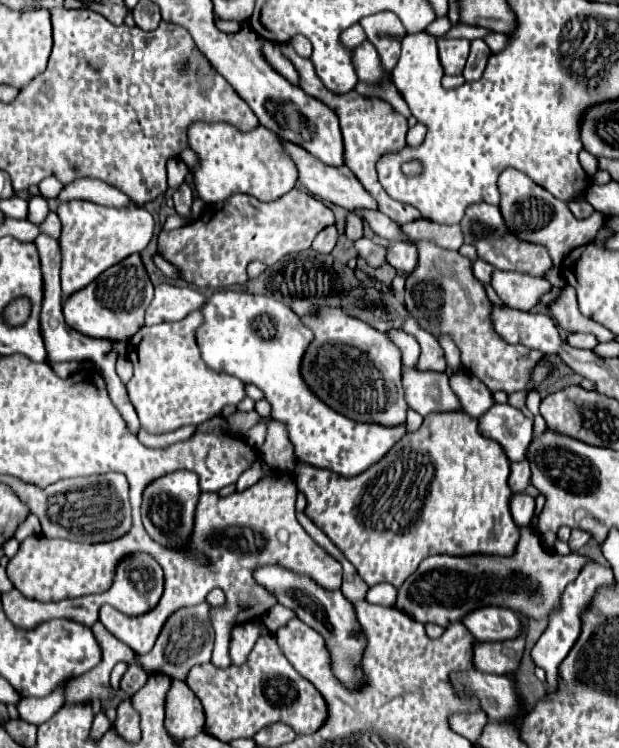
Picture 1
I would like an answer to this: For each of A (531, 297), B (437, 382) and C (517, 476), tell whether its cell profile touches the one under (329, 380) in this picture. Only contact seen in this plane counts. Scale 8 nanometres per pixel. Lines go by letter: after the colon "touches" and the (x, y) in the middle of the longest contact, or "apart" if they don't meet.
A: apart
B: touches (402, 388)
C: apart

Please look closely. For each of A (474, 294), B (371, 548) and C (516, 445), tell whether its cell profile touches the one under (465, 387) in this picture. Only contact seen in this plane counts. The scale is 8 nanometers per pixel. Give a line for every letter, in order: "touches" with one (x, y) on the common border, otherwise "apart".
A: touches (479, 379)
B: touches (469, 414)
C: touches (487, 411)

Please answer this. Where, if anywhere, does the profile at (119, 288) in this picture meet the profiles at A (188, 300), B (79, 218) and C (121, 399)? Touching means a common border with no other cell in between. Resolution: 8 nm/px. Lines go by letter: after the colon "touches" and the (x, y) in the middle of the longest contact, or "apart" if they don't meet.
A: touches (148, 305)
B: touches (99, 274)
C: touches (80, 331)

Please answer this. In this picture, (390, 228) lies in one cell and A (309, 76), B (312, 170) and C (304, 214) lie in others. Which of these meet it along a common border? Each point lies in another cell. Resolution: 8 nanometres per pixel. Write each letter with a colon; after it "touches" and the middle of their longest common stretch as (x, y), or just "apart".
A: touches (389, 218)
B: touches (364, 209)
C: apart

